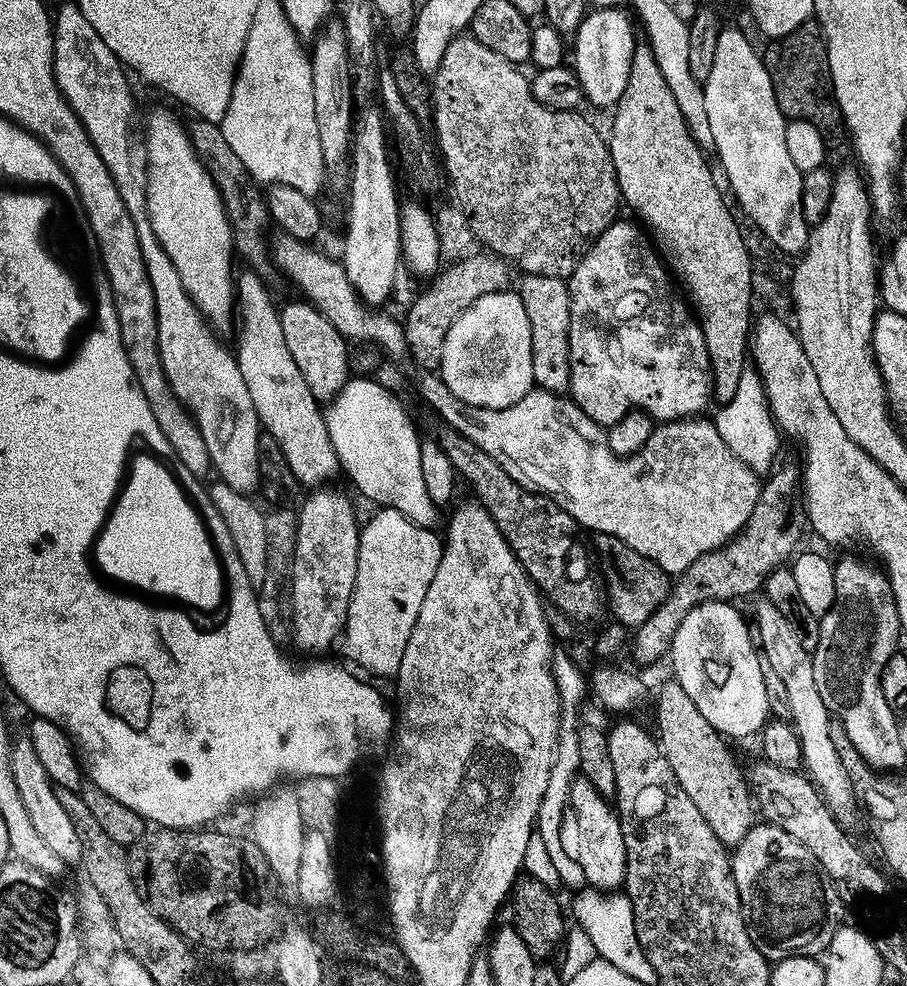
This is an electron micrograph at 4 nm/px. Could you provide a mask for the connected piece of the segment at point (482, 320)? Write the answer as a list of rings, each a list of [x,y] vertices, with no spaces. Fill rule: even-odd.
[[[505,290],[486,294],[460,313],[446,334],[446,346],[442,346],[442,362],[438,375],[444,379],[454,398],[462,398],[462,402],[470,402],[470,406],[479,408],[514,406],[518,398],[532,391],[534,366],[530,346],[530,318],[526,316],[526,306],[522,304],[519,291]]]

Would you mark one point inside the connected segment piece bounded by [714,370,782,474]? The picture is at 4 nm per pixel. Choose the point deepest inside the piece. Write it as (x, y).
(746, 424)

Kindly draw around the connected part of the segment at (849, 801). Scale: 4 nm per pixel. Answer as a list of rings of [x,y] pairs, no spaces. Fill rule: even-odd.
[[[760,598],[756,604],[754,634],[758,639],[763,663],[772,667],[786,686],[787,695],[790,697],[790,720],[802,742],[803,767],[810,775],[812,783],[819,788],[832,813],[838,818],[845,818],[844,816],[850,815],[858,808],[858,801],[838,751],[830,742],[833,721],[830,719],[826,702],[822,702],[822,694],[818,694],[818,685],[814,682],[812,654],[802,647],[797,632],[792,629],[790,622],[786,622],[786,618],[782,618],[778,606],[774,606],[774,602],[767,598]]]

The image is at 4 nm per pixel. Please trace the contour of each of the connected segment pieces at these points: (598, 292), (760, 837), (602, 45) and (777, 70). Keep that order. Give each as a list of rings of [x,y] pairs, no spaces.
[[[623,218],[613,220],[612,225],[605,232],[601,232],[591,241],[590,247],[581,255],[580,261],[576,263],[576,269],[567,281],[570,294],[570,330],[568,331],[570,334],[570,396],[595,424],[601,426],[616,424],[627,412],[633,410],[647,412],[656,422],[696,418],[703,413],[700,411],[707,406],[708,400],[710,404],[712,396],[712,367],[710,358],[706,354],[706,338],[700,329],[700,321],[696,319],[693,309],[682,299],[669,269],[654,247],[653,241],[646,235],[645,229],[639,223],[636,224],[631,224],[630,221],[623,220]]]
[[[756,822],[746,838],[742,838],[742,842],[735,845],[730,859],[734,886],[738,886],[738,898],[750,942],[758,946],[763,956],[767,956],[769,961],[777,962],[788,956],[819,957],[827,952],[834,934],[845,919],[844,904],[840,901],[842,896],[826,870],[822,870],[818,858],[814,858],[814,854],[810,854],[810,850],[806,850],[806,846],[798,842],[798,838],[786,834],[786,830],[782,830],[777,824]]]
[[[619,7],[589,11],[575,30],[576,45],[570,48],[570,60],[573,60],[571,63],[584,91],[584,99],[596,108],[611,109],[615,106],[630,78],[632,55],[638,40],[632,37],[632,24],[627,14],[620,11]]]
[[[797,30],[773,39],[768,49],[763,49],[762,59],[770,74],[772,89],[778,106],[788,120],[810,122],[825,138],[832,138],[845,131],[844,115],[834,94],[828,48],[815,31]]]

